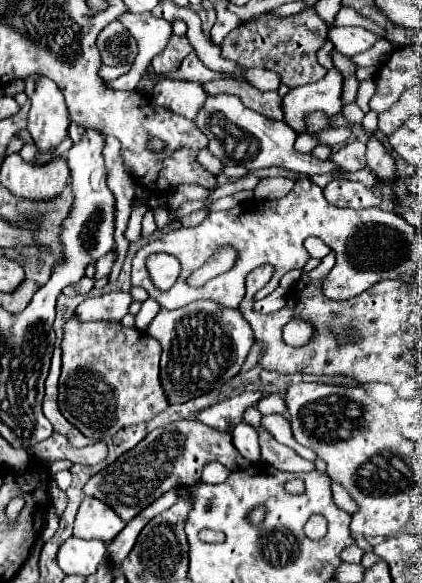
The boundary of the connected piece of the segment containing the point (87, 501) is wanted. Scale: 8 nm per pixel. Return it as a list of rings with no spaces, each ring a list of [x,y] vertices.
[[[83,498],[75,518],[73,536],[87,540],[99,538],[103,542],[111,542],[123,528],[123,520],[107,504],[97,498]]]

